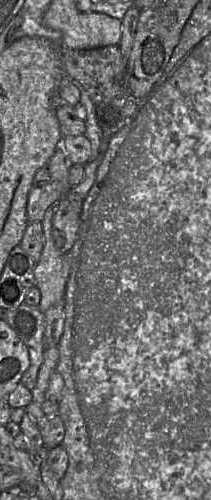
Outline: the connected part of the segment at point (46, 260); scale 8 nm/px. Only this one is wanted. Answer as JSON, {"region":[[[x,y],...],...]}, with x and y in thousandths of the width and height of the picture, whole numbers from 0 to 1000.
{"region":[[[261,416],[213,424],[194,442],[209,490],[190,518],[161,536],[166,572],[194,588],[180,616],[213,626],[251,610],[308,598],[313,572],[332,550],[332,528],[313,506],[289,504],[251,476],[251,434]]]}

